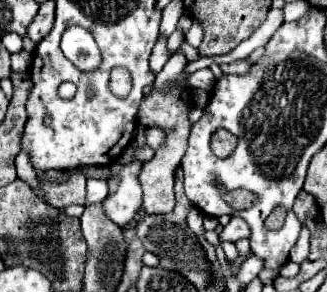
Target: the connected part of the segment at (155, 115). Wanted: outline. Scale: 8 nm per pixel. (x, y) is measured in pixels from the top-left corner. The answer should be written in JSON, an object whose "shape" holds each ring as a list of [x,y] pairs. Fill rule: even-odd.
{"shape":[[[185,75],[177,77],[173,83],[169,83],[161,91],[151,91],[149,97],[145,97],[141,101],[141,107],[139,107],[141,123],[145,123],[149,127],[157,125],[157,127],[163,127],[167,131],[167,141],[157,149],[155,157],[151,161],[147,161],[141,169],[143,207],[147,213],[169,213],[175,207],[175,193],[173,193],[175,177],[173,177],[173,173],[175,173],[177,165],[181,163],[181,157],[187,149],[187,137],[189,137],[189,129],[191,129],[191,123],[187,121],[187,111],[191,109],[191,91],[181,89],[177,93],[171,93],[171,89],[175,89],[173,85],[177,85],[183,79],[185,79]]]}

